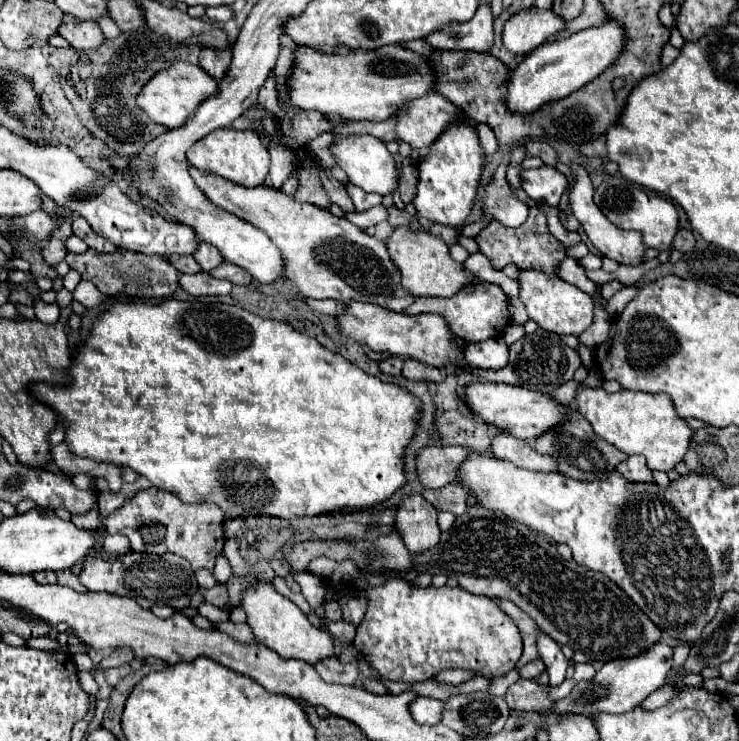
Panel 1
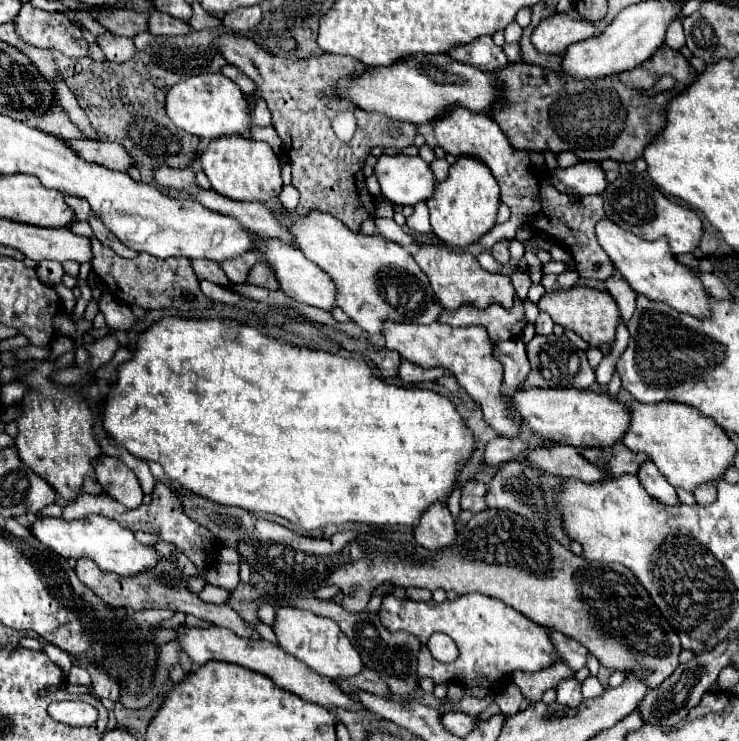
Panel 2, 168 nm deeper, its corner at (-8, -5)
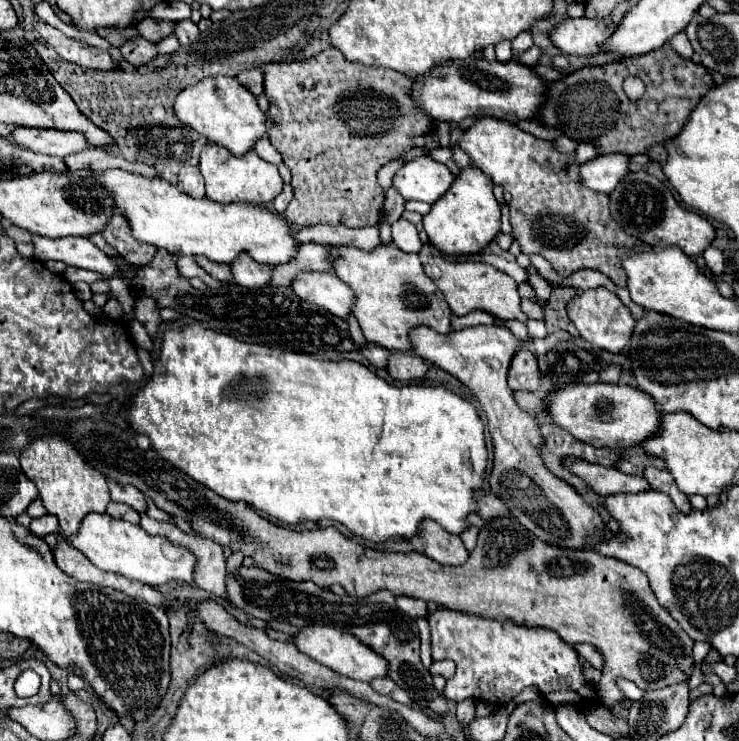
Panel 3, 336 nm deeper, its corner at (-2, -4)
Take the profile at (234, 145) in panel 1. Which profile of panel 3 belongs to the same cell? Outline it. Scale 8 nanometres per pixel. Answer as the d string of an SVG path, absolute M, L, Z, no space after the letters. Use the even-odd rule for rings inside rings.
M207 142L205 148L201 150L199 170L205 178L207 198L219 204L239 204L239 202L267 204L267 202L273 202L283 188L283 180L277 172L277 166L259 158L255 150L249 150L243 156L233 156L227 148L215 142Z

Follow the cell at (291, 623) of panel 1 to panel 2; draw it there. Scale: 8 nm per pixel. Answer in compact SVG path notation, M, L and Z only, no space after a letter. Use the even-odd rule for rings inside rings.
M279 607L277 609L277 621L275 621L275 635L279 639L279 647L287 651L289 655L301 659L307 663L315 673L329 677L329 679L349 679L363 671L363 661L357 653L357 649L351 645L347 635L335 625L335 621L319 617L311 611L303 609L291 609L291 607Z

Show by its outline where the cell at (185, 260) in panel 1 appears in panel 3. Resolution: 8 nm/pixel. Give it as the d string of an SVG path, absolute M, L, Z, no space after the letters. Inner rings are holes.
M197 256L195 260L197 260L197 264L199 264L199 266L209 274L209 276L213 276L215 280L231 282L231 268L229 268L229 264L217 264L217 262L205 260L203 256Z

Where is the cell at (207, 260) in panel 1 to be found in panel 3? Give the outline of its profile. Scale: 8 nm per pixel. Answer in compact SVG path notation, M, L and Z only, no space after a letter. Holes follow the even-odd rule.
M241 254L229 266L233 272L233 280L243 288L261 288L271 280L271 266L259 264L247 254Z

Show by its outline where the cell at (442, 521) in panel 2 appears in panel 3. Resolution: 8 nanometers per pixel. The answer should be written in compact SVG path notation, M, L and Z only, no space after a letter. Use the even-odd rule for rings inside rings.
M433 520L421 522L419 538L425 544L425 554L439 564L463 564L469 556L457 534L449 534Z

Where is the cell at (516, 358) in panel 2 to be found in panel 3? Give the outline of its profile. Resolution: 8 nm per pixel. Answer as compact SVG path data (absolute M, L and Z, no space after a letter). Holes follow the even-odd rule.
M521 346L509 366L507 382L511 390L537 390L539 388L539 368L537 358L525 346Z

